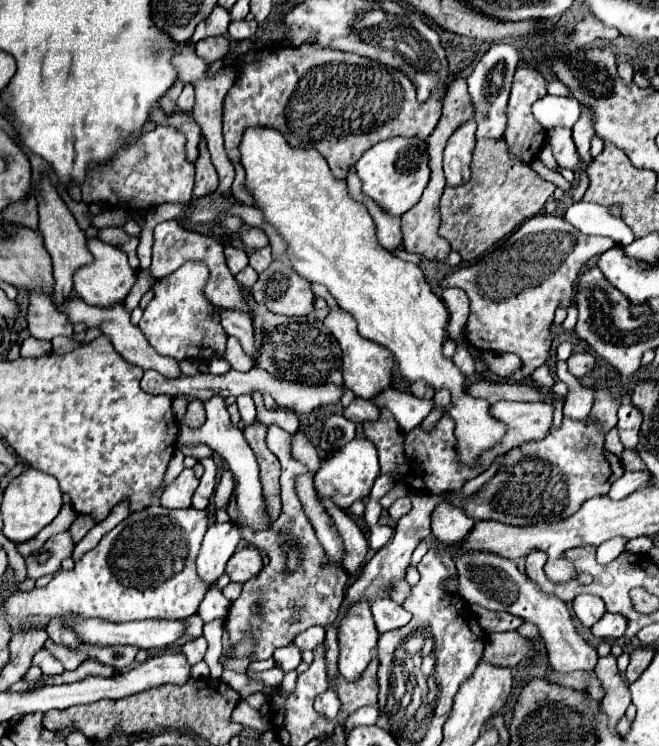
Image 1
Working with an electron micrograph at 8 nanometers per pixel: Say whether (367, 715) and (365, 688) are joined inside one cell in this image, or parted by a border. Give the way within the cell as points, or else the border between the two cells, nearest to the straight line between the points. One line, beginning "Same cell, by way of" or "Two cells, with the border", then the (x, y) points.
Two cells, with the border (342, 727), (343, 720), (346, 720), (346, 717), (351, 712), (357, 711), (359, 708), (365, 706), (377, 705)

